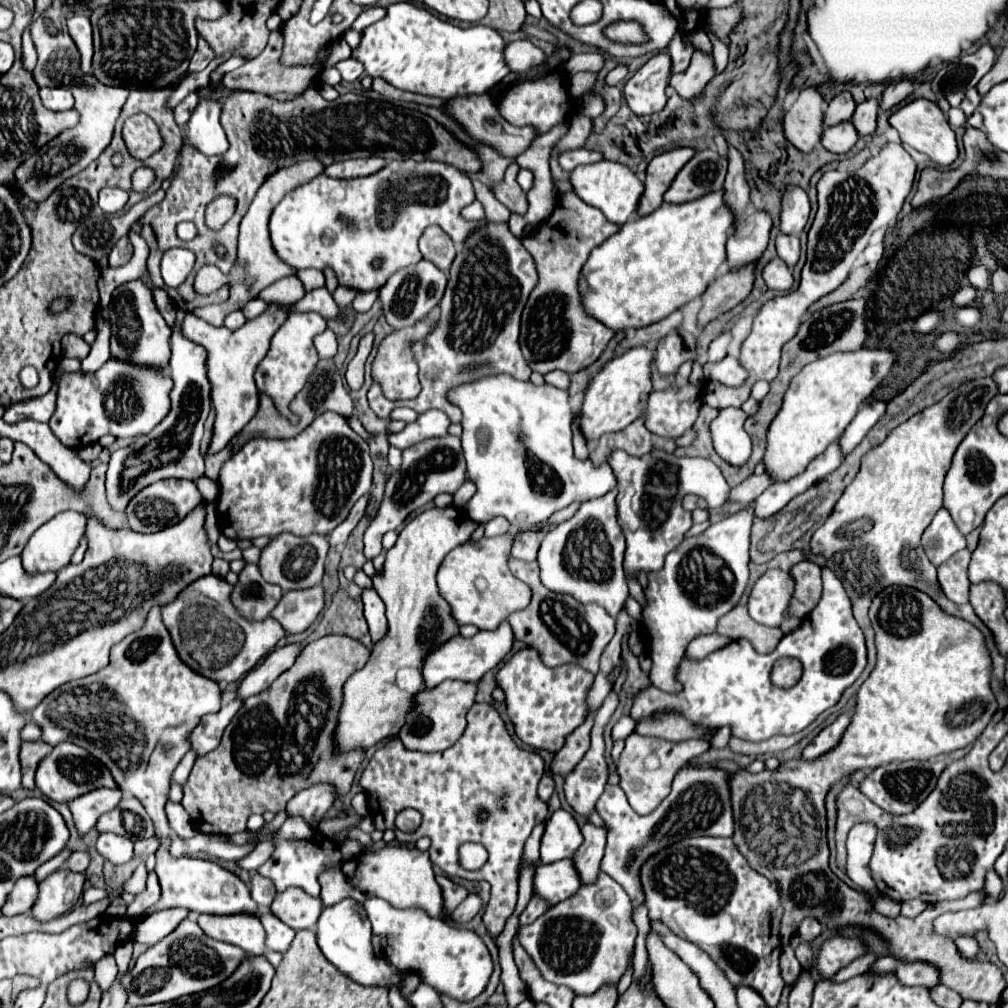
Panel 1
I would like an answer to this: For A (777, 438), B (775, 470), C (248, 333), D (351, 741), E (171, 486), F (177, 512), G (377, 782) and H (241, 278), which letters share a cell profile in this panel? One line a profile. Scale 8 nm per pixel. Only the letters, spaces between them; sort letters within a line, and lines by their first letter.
A B
C
D
E F
G
H

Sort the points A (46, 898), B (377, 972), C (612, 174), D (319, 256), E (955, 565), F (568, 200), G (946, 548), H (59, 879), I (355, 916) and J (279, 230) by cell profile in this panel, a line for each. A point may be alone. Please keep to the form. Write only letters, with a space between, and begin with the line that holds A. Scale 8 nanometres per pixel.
A H
B I
C
D J
E
F
G

